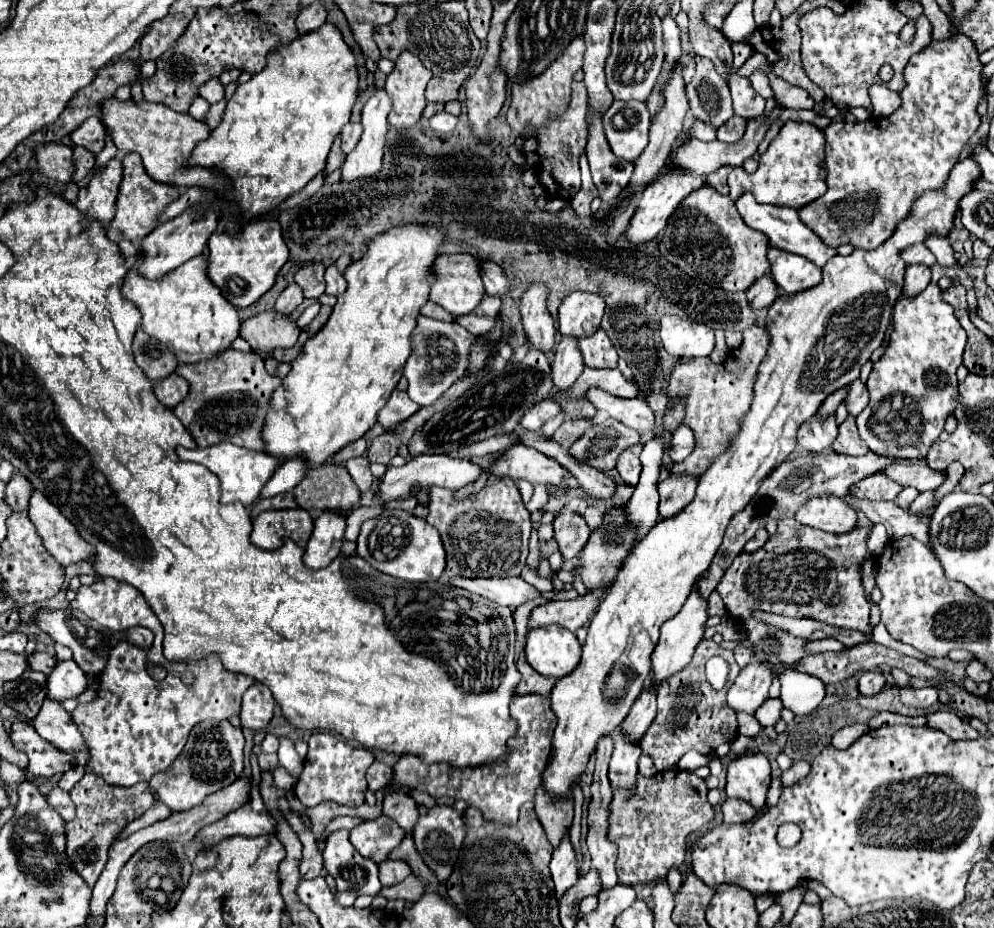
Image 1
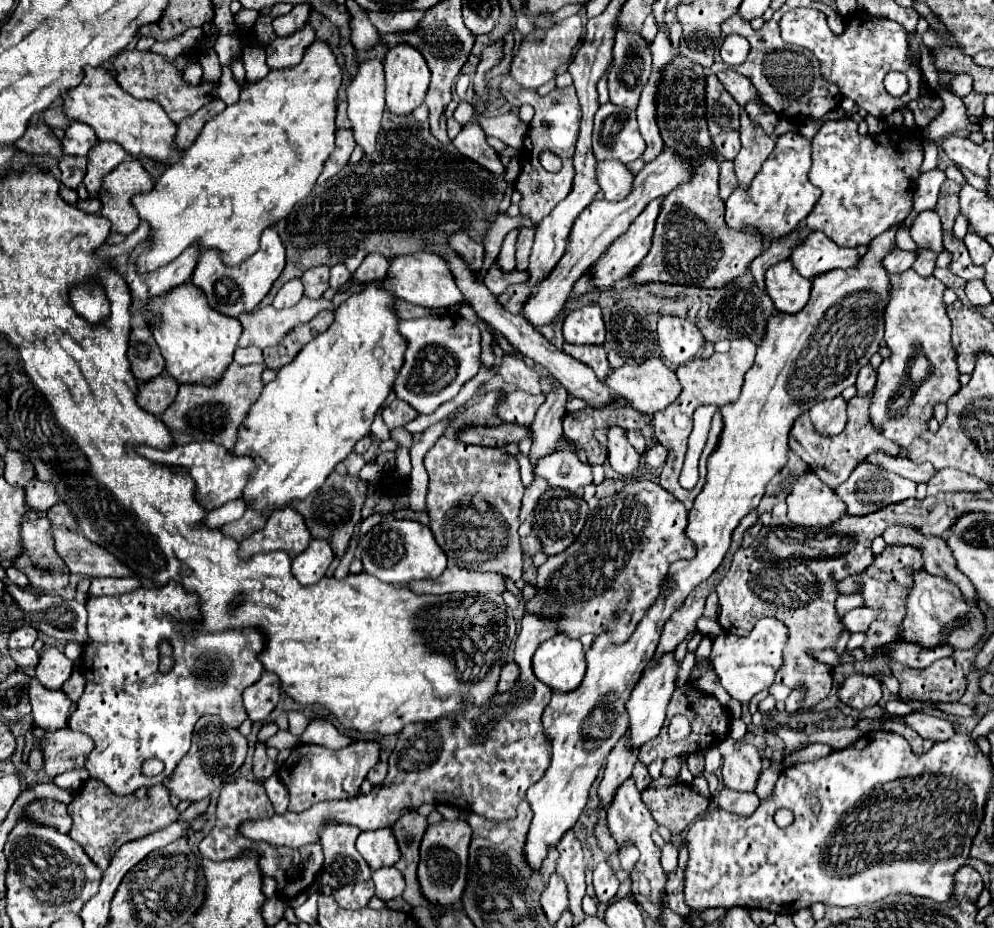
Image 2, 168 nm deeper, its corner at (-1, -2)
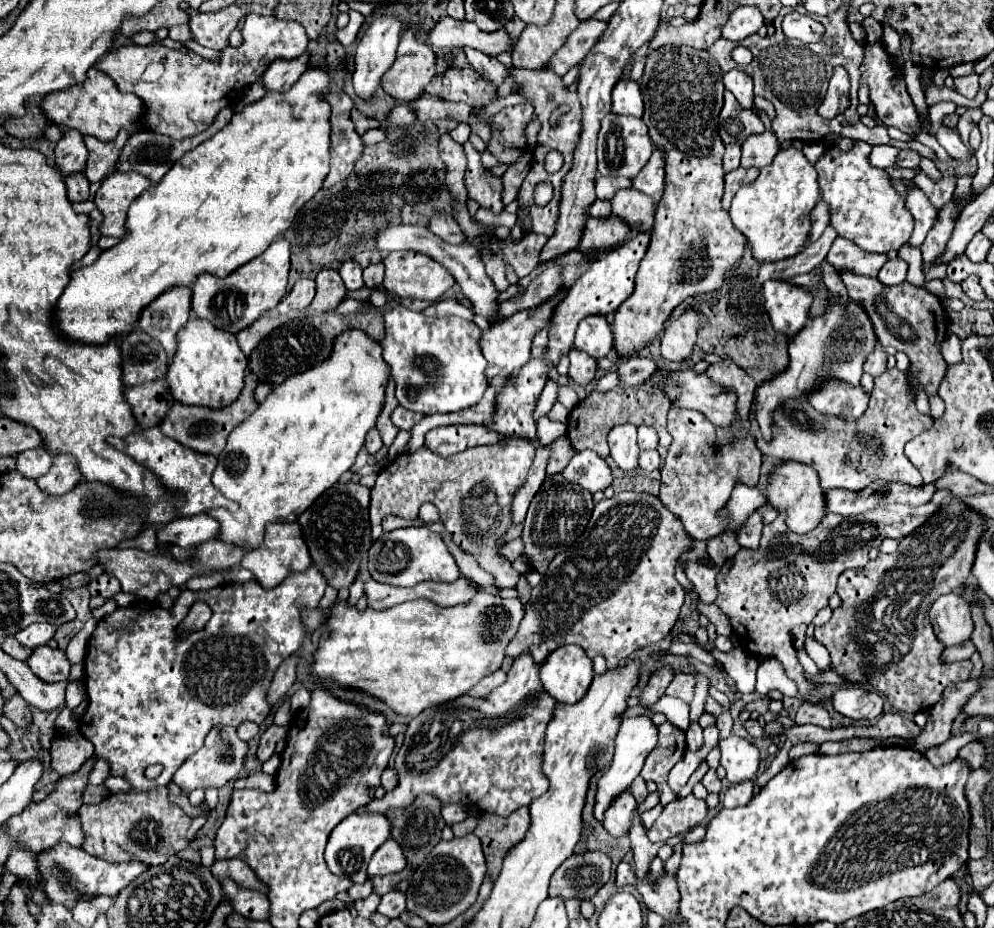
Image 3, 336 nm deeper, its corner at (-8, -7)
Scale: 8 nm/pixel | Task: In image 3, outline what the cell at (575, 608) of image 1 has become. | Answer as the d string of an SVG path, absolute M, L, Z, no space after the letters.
M520 655L508 679L490 691L488 697L456 697L452 701L424 709L408 725L404 745L396 755L398 787L384 799L366 805L370 813L406 807L420 793L440 797L442 805L476 805L482 813L508 817L522 805L530 805L548 791L548 779L540 773L544 733L552 719L556 701L544 693L538 665L532 657Z

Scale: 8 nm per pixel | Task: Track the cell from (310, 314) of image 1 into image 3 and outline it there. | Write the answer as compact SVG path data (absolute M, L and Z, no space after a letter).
M394 251L388 253L382 263L385 266L385 276L383 286L396 297L408 297L408 299L428 299L436 301L444 291L448 291L454 285L454 279L450 273L432 257L426 253L416 253L416 251Z

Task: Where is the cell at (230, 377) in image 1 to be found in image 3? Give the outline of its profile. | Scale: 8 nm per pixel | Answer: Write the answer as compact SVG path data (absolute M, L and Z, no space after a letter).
M248 373L246 375L246 387L244 387L240 399L234 401L232 405L224 407L224 409L204 409L204 407L190 407L190 405L174 403L172 409L168 411L168 415L164 417L164 421L160 423L160 429L170 439L174 439L174 441L198 451L198 453L208 453L208 455L216 457L224 449L230 431L234 427L238 427L244 419L248 419L256 411L258 403L254 401L254 395L252 395L256 385L258 385L258 381L252 377L252 373Z

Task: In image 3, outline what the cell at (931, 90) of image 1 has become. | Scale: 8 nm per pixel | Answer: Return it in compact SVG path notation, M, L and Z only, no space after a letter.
M864 141L854 143L850 151L840 151L836 147L826 149L816 163L818 183L822 197L830 203L830 223L838 235L856 241L864 251L888 253L908 243L914 221L908 209L904 209L904 199L892 187L886 171L868 163L870 151L872 147Z

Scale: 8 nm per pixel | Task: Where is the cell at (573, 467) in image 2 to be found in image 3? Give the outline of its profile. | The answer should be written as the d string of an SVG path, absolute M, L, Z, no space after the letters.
M580 451L576 453L570 463L564 467L562 475L568 481L576 481L590 493L604 491L606 487L612 485L612 471L608 463L594 451Z

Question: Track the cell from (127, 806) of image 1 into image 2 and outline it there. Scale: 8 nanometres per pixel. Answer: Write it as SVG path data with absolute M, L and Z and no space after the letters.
M89 778L73 798L75 800L69 804L69 814L73 818L69 836L83 846L85 854L101 872L105 872L121 844L137 840L147 832L161 830L179 818L177 810L169 804L169 792L165 792L163 784L151 786L147 798L139 800L135 796L113 796L113 792L109 792L109 788L101 784L101 780Z

